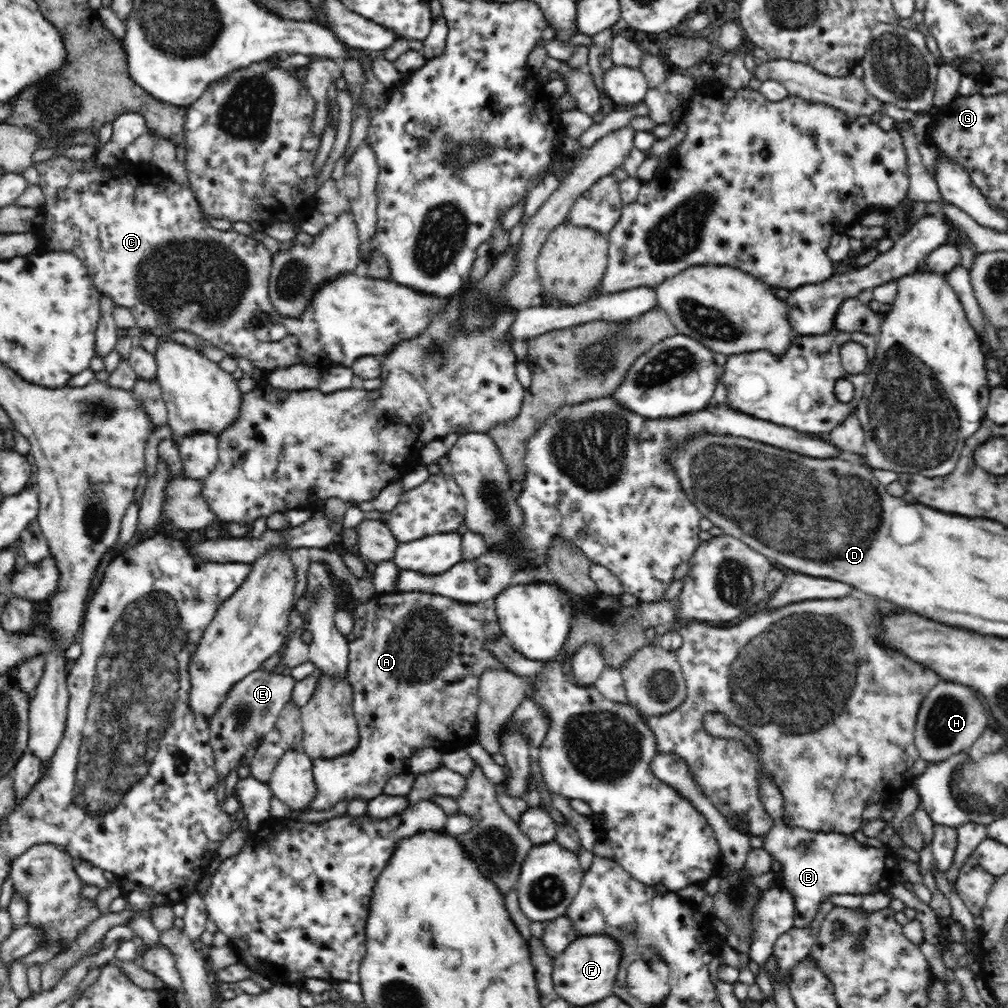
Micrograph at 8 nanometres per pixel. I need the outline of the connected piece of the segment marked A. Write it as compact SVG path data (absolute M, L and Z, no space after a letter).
M408 591L407 593L384 593L384 596L378 596L378 598L370 598L368 604L362 604L356 612L358 620L356 620L356 626L354 630L350 631L350 634L345 636L347 645L349 648L348 653L348 676L347 680L352 685L352 708L354 710L355 717L357 718L357 727L359 728L359 743L356 748L349 753L338 755L337 757L318 757L313 759L313 775L316 783L316 797L312 800L311 805L304 811L302 810L287 810L287 818L293 818L297 820L297 816L300 813L307 814L308 811L328 810L335 804L338 804L340 800L352 801L354 798L363 798L364 800L370 800L371 798L380 796L383 793L384 785L396 775L409 772L408 760L418 749L426 747L432 747L441 751L447 751L454 748L463 748L464 744L468 742L466 738L472 738L476 736L476 712L478 712L478 686L480 677L486 672L486 670L494 669L504 671L502 661L486 649L486 642L488 640L494 640L499 638L506 640L502 629L500 629L500 623L498 617L496 617L496 609L493 606L493 601L484 603L465 603L454 600L437 594L428 594L418 591Z

